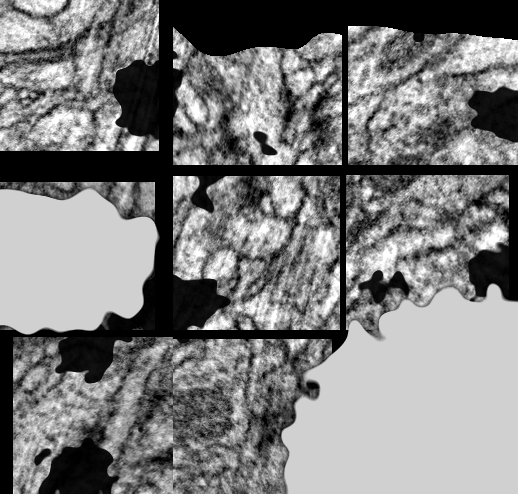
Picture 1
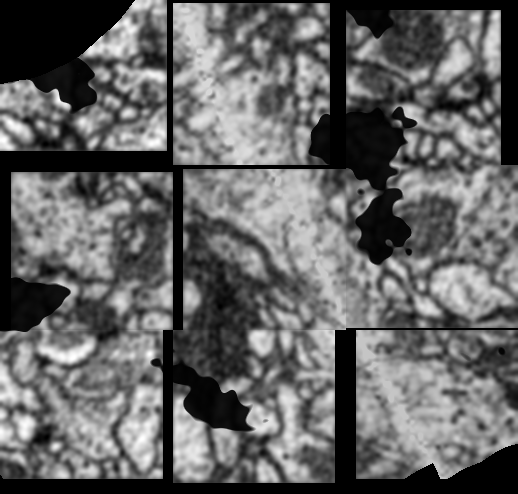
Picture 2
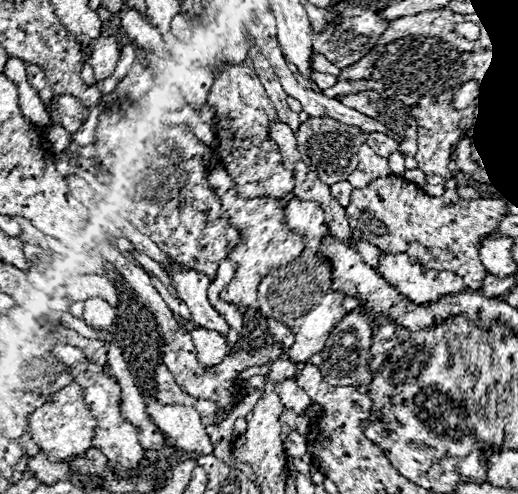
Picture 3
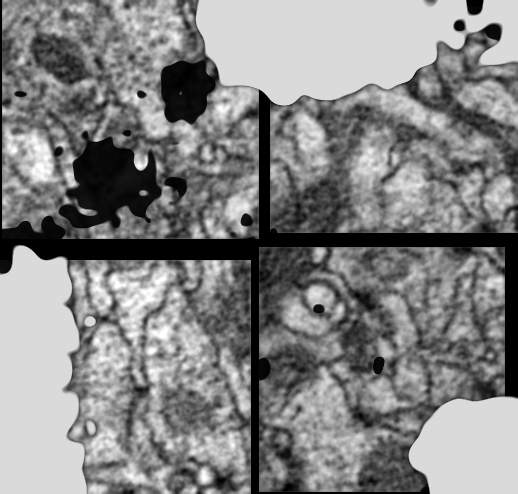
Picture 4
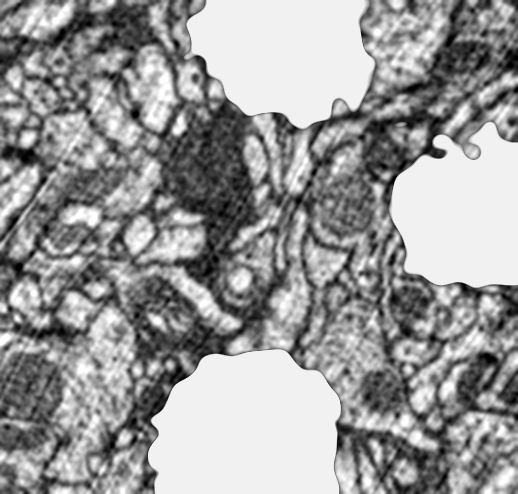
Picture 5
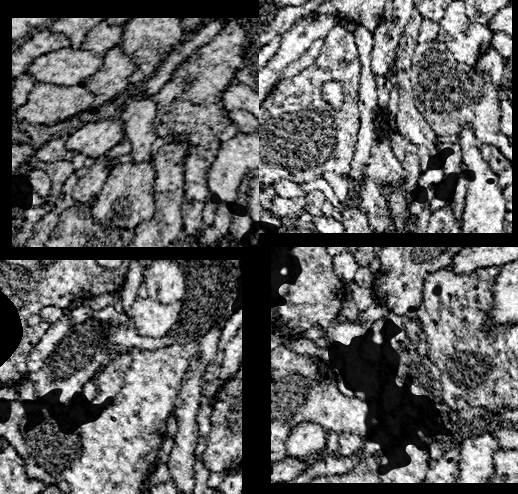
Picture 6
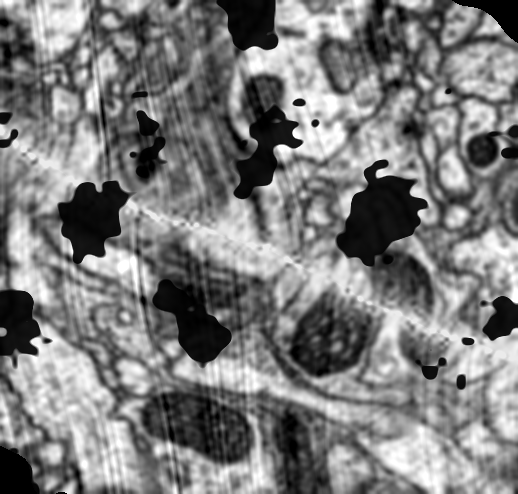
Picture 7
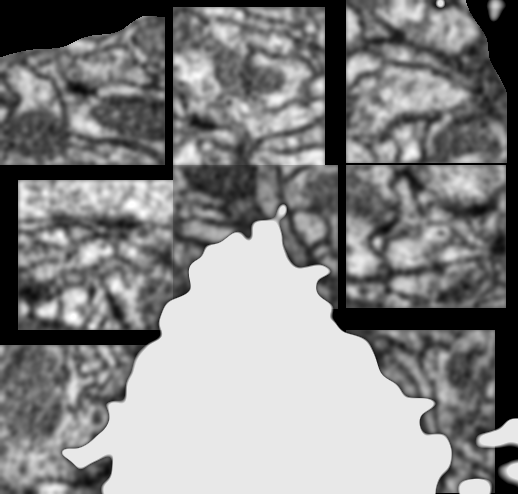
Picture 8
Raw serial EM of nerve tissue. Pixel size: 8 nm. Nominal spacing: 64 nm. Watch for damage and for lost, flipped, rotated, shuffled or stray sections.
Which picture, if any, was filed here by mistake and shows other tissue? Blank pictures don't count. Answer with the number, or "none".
7

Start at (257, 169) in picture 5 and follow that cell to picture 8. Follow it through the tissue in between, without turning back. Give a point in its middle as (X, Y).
(311, 229)

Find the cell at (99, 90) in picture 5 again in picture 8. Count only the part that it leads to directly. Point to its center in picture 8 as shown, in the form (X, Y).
(275, 80)

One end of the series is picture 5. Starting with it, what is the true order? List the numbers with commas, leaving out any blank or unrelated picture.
5, 2, 4, 3, 1, 6, 8

